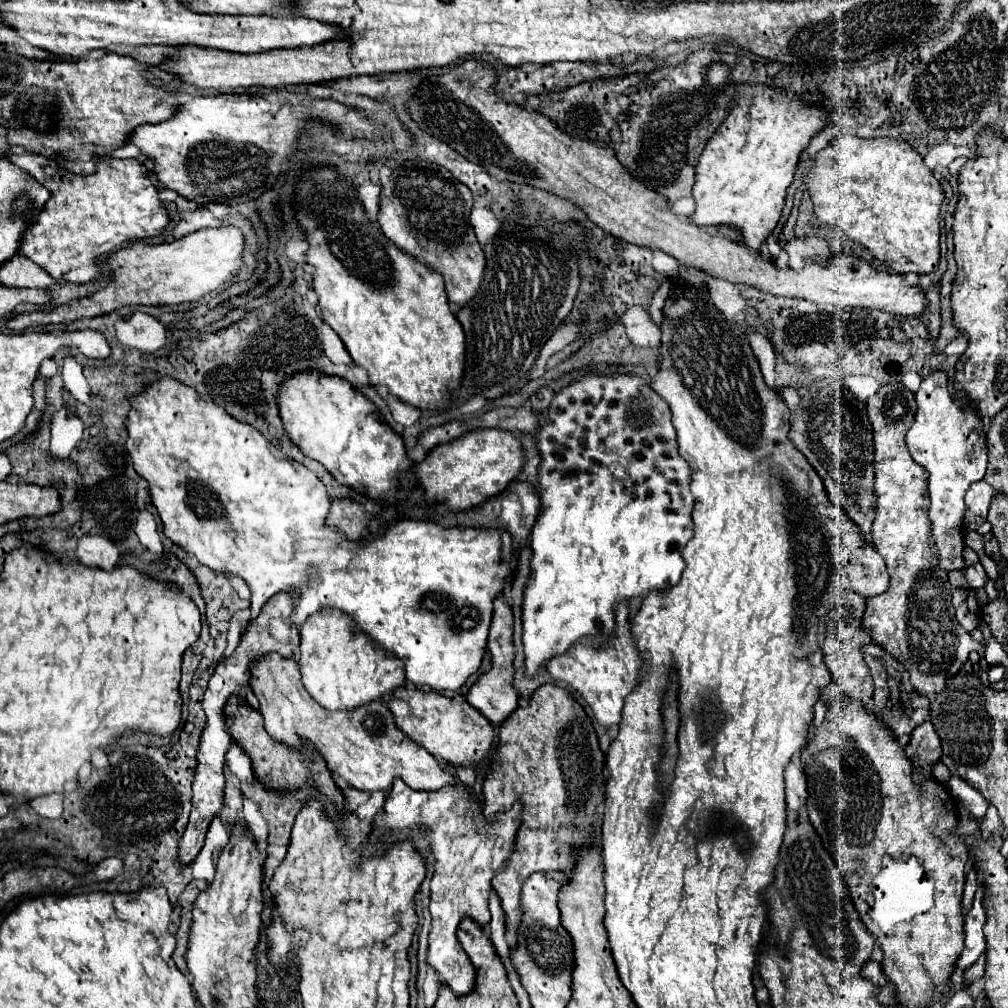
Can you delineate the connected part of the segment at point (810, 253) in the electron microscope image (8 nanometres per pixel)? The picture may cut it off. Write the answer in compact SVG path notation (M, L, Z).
M796 238L796 240L788 242L784 246L784 250L790 256L788 266L792 270L802 270L808 260L826 262L828 256L832 256L828 244L824 240L820 240L820 238Z

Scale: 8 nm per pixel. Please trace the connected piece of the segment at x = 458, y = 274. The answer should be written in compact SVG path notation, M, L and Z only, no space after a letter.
M412 160L392 172L390 182L380 190L380 200L378 224L386 238L402 252L440 272L452 304L462 308L472 302L484 280L486 258L470 224L470 190L446 168Z

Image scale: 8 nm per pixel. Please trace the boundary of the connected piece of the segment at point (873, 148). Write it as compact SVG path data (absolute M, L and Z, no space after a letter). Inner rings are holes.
M838 136L814 156L806 184L818 222L840 228L852 242L868 248L890 274L936 272L940 260L940 208L944 190L910 144L896 138L866 140L858 136Z

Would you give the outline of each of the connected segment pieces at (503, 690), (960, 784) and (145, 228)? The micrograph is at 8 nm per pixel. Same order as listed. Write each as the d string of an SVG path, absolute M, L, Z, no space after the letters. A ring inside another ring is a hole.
M500 594L494 600L494 614L490 624L490 638L488 638L488 652L492 654L492 672L478 678L478 682L470 688L466 694L468 704L472 704L476 710L480 710L492 724L504 722L516 708L518 708L518 696L512 688L512 658L514 658L514 644L512 644L512 610L506 604L504 596Z
M952 776L946 784L948 792L958 800L958 804L968 810L976 820L982 820L988 812L990 802L980 794L980 790L976 790L974 786L970 786L968 782L964 782L960 776Z
M6 154L16 166L34 174L52 196L38 214L36 222L24 234L20 254L44 268L52 278L64 278L66 282L94 282L102 278L98 260L116 252L122 244L148 236L162 234L170 224L166 204L160 200L160 192L150 180L146 166L136 160L118 160L104 156L96 162L98 170L90 176L68 174L56 160L42 154Z

